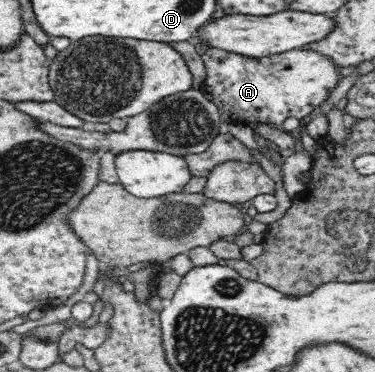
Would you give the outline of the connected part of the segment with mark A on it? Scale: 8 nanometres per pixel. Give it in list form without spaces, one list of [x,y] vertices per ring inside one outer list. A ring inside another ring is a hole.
[[[208,48],[202,59],[205,80],[199,91],[217,105],[222,120],[228,123],[280,125],[291,116],[302,119],[327,98],[339,80],[338,66],[327,57],[303,48],[261,58]]]

